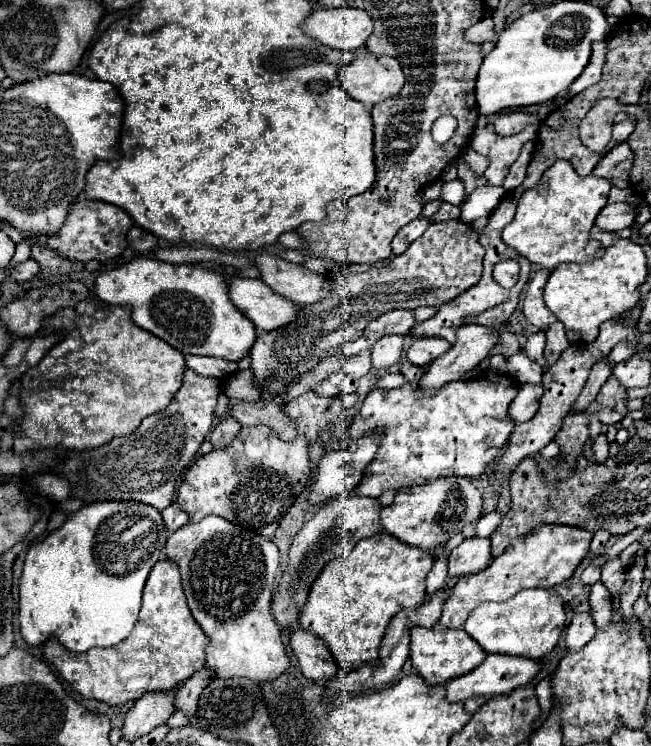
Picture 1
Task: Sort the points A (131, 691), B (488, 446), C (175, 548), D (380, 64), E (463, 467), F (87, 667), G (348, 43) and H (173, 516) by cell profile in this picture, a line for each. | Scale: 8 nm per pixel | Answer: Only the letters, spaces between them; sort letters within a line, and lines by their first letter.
A F
B E
C
D
G
H

